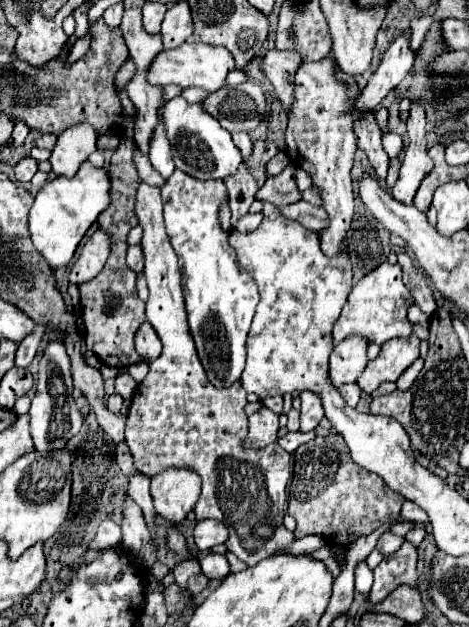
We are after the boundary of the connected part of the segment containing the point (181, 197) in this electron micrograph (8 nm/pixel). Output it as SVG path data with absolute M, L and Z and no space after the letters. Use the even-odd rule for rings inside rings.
M174 171L162 185L162 201L166 231L180 263L188 325L198 357L214 385L232 385L244 369L244 345L258 305L258 287L250 273L238 269L234 249L228 243L228 231L220 225L220 205L230 203L228 189L224 181L200 181L184 171Z

